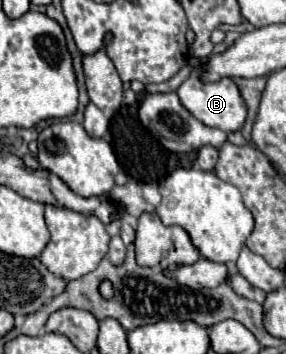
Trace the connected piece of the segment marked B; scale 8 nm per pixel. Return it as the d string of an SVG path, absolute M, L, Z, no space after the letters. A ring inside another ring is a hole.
M203 57L201 65L193 67L189 77L179 85L177 95L181 99L181 105L207 127L217 127L217 129L227 131L227 133L241 129L245 115L247 115L247 109L245 109L245 103L235 87L235 83L231 79L219 79L217 83L205 83L201 79L201 71L205 71L205 63L209 63L209 57Z

